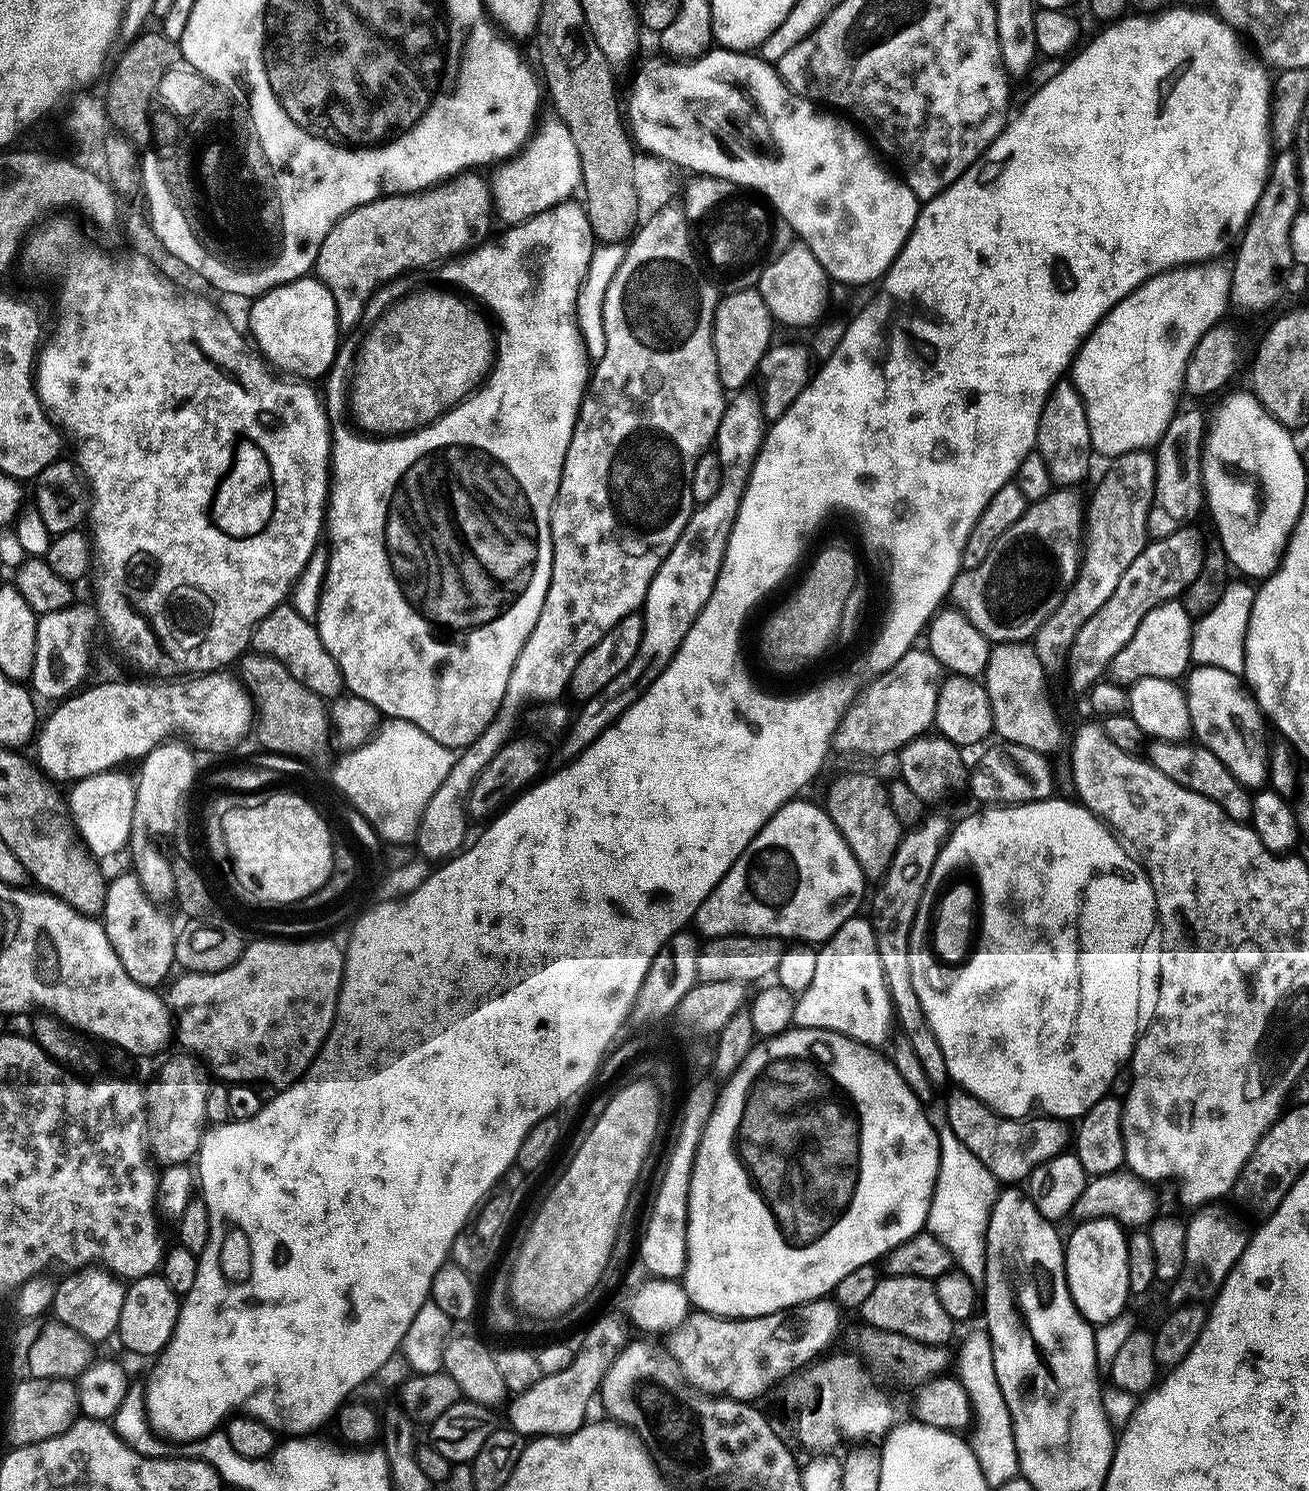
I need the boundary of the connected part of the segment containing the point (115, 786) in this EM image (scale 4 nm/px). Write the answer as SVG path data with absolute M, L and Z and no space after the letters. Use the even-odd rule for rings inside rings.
M124 770L99 772L77 780L71 785L72 793L66 796L66 803L81 839L100 858L112 856L115 852L123 853L130 835L136 786L131 775L128 777L120 771Z

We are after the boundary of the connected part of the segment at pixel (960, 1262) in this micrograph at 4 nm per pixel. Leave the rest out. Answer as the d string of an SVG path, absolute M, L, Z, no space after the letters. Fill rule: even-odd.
M944 1124L937 1132L940 1138L939 1174L926 1228L938 1238L938 1242L942 1242L942 1246L946 1246L955 1267L965 1272L973 1284L980 1286L984 1282L986 1267L988 1219L992 1216L992 1207L998 1201L998 1181L990 1174L990 1170L958 1141L954 1130Z

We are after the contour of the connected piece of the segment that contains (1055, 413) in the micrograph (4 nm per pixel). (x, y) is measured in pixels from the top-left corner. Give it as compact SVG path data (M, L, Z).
M1061 378L1044 403L1044 409L1038 422L1035 451L1042 454L1048 471L1049 481L1056 486L1076 486L1088 476L1088 467L1092 464L1094 449L1090 438L1090 426L1086 418L1084 400L1076 391L1071 379Z

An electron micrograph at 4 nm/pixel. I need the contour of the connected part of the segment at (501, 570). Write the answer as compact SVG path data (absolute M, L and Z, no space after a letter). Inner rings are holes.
M580 202L572 203L556 204L529 220L511 225L504 240L497 244L484 242L465 251L459 257L460 264L453 266L453 282L461 284L469 297L477 296L472 298L479 301L493 317L496 315L500 319L497 359L488 379L468 399L439 416L433 424L395 438L365 438L351 427L340 428L337 432L335 429L330 436L330 487L326 501L326 540L330 551L328 568L324 572L323 588L320 591L320 604L314 619L322 638L322 646L326 646L328 653L336 660L336 665L344 676L344 685L351 695L360 696L375 705L385 717L409 720L411 724L430 734L434 742L442 742L442 746L453 750L470 747L480 737L482 730L490 726L506 694L510 670L514 670L514 662L530 630L534 630L538 614L542 614L542 602L546 602L550 586L552 504L558 494L560 475L576 425L576 416L580 413L580 406L584 403L590 383L590 353L580 332L576 299L592 262L594 237L585 205Z

